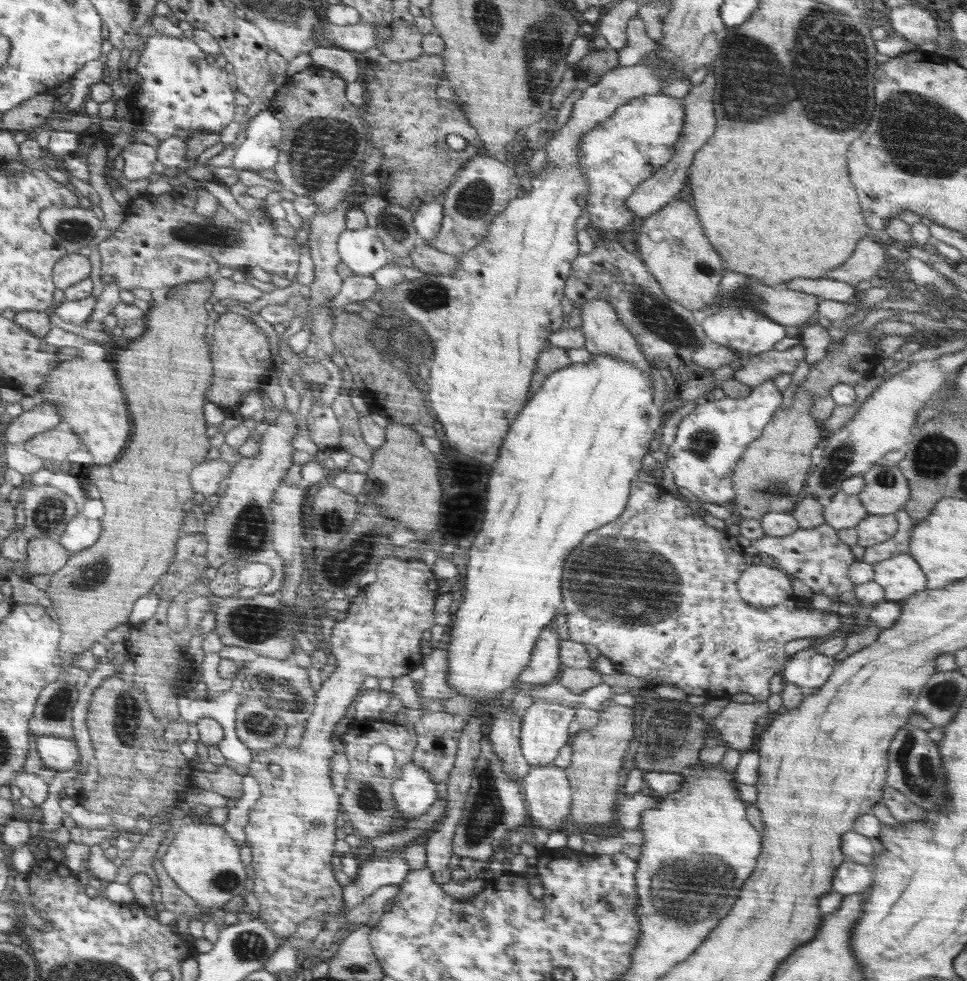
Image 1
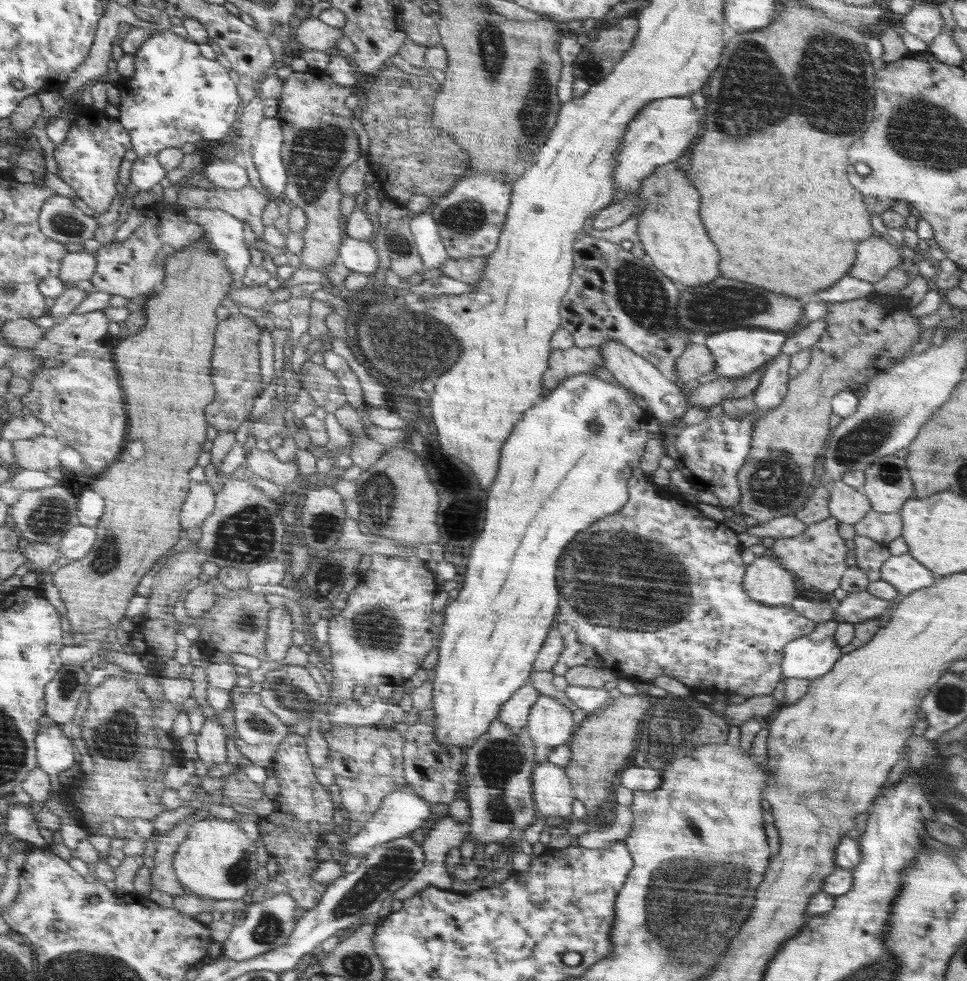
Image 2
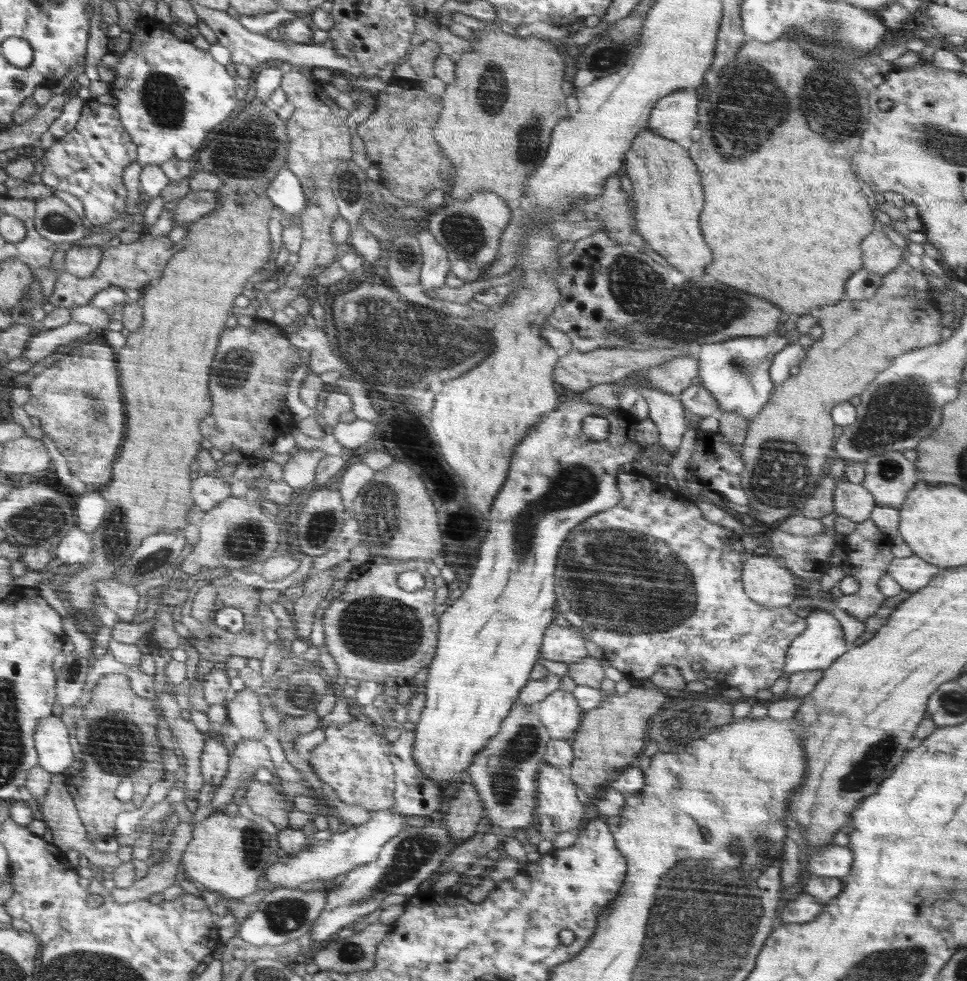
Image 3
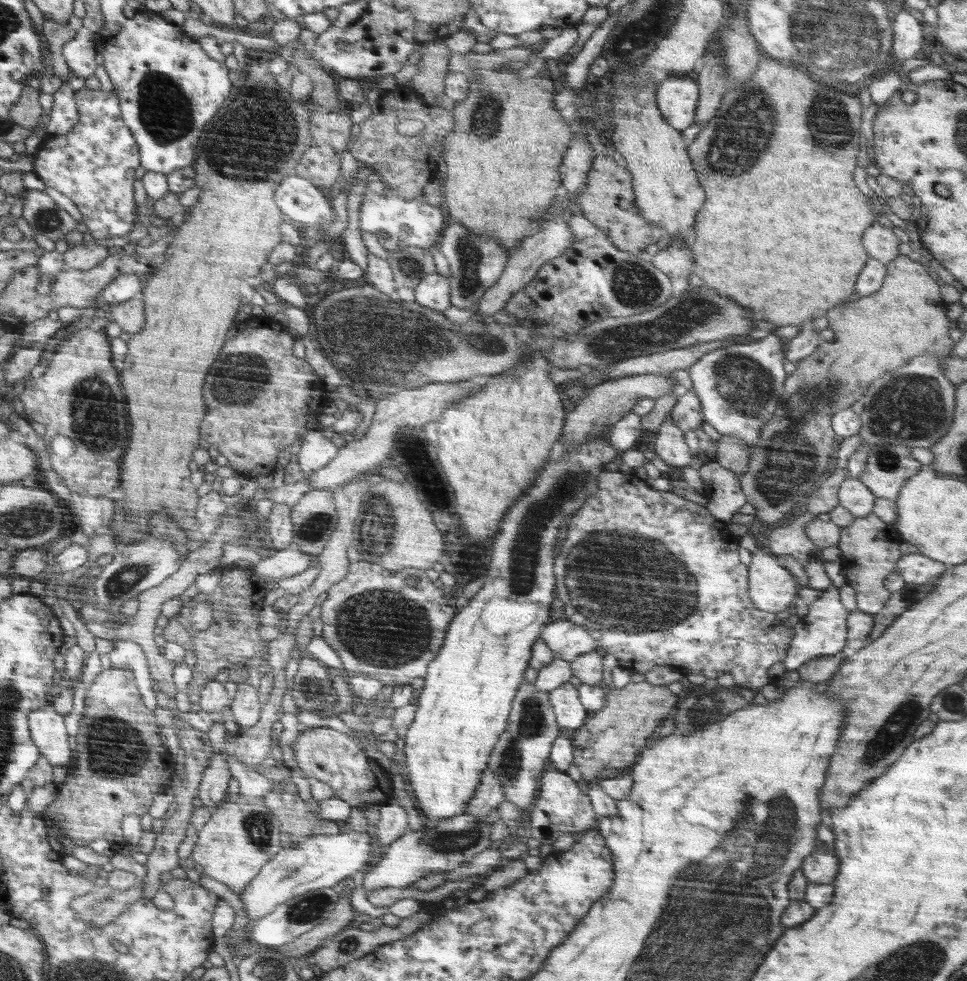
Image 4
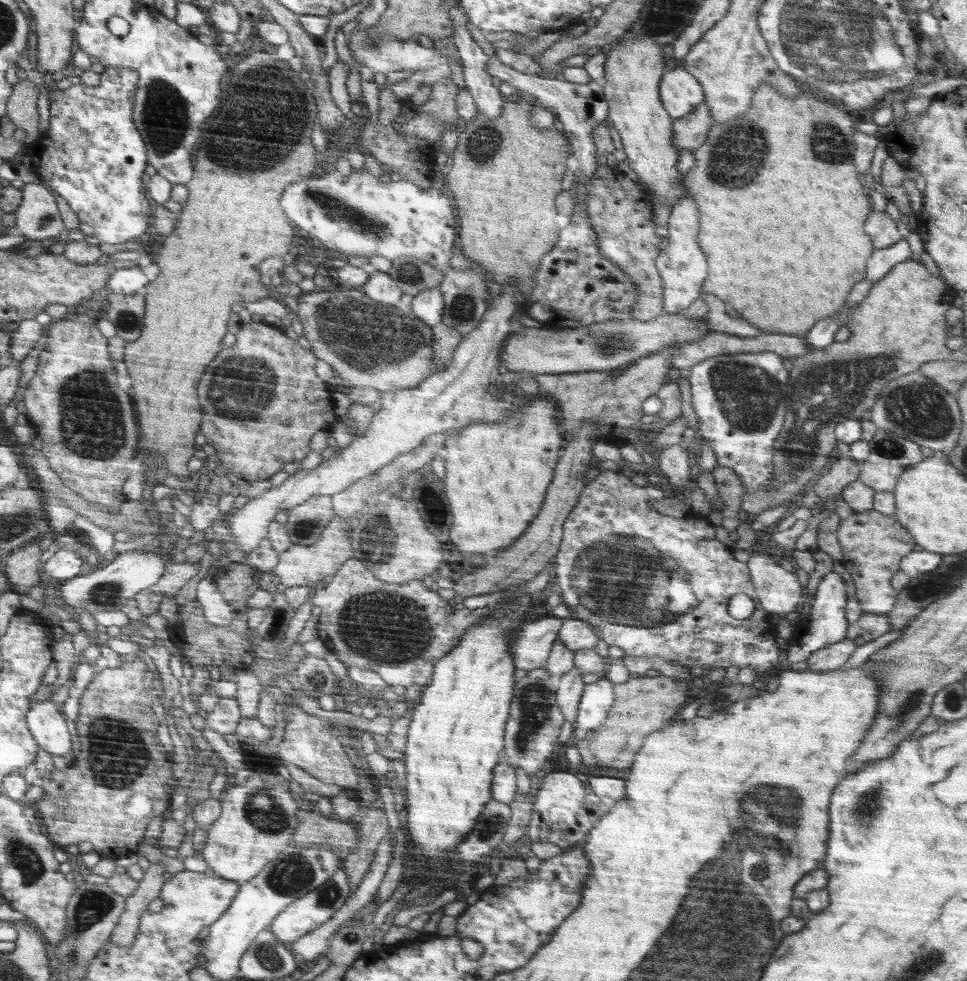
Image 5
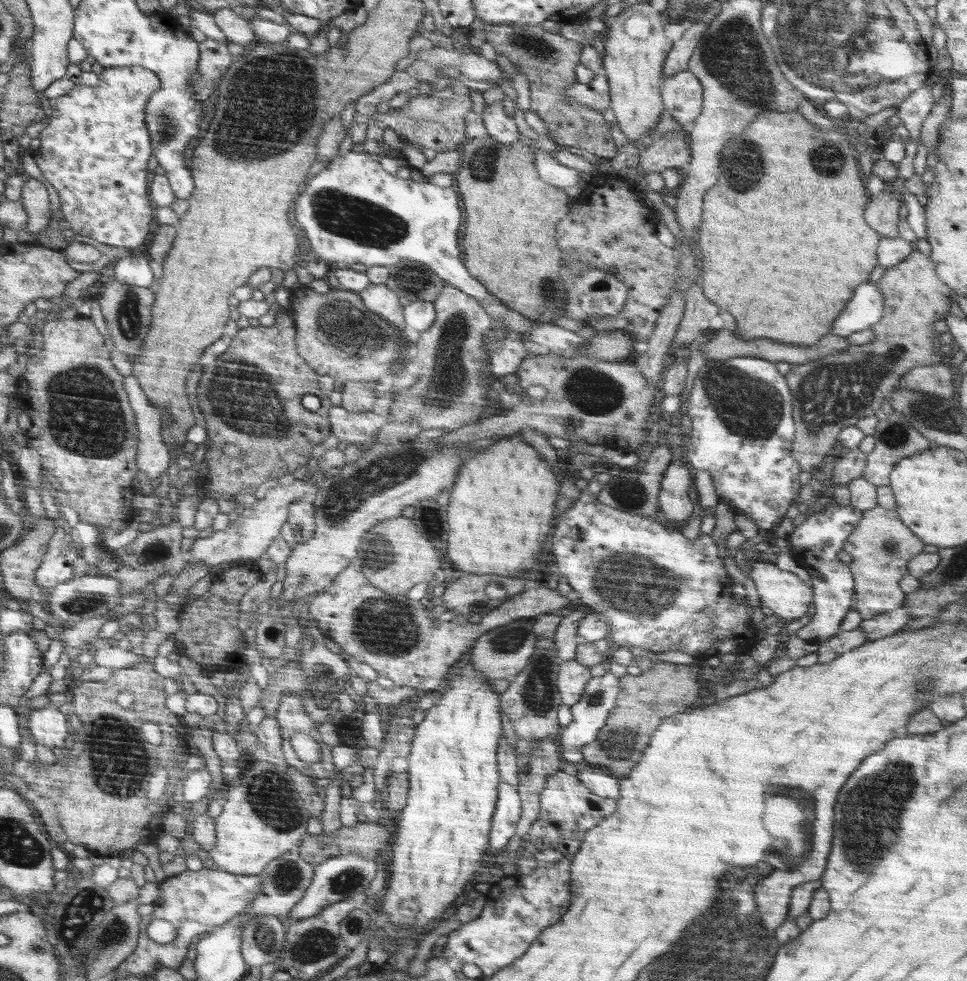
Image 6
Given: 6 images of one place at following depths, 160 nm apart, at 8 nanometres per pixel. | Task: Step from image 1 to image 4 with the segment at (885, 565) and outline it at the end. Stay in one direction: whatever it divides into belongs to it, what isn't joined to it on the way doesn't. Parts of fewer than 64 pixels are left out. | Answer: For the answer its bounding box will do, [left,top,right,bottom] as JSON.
[896,553,949,583]

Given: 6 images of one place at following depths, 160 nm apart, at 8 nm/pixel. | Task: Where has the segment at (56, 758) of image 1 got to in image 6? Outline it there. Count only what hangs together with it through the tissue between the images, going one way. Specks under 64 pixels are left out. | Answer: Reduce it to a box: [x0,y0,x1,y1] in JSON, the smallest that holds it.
[28,704,68,749]

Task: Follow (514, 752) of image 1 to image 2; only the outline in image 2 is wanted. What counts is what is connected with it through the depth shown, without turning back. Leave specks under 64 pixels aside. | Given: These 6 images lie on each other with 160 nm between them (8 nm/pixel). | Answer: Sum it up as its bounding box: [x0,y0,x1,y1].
[497,681,541,734]

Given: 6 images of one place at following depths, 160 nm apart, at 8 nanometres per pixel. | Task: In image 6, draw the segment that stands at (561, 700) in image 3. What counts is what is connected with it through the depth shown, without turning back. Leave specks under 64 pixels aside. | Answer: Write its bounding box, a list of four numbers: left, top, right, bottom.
[558,660,591,707]

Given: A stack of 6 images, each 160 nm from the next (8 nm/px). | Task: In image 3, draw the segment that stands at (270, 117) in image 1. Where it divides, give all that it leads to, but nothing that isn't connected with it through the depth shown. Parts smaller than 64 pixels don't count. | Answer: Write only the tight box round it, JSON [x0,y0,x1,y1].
[267,165,307,219]

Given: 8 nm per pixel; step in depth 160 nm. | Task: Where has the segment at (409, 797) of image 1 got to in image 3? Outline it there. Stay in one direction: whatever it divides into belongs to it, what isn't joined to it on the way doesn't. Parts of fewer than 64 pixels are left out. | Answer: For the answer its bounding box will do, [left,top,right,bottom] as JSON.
[265,808,410,888]

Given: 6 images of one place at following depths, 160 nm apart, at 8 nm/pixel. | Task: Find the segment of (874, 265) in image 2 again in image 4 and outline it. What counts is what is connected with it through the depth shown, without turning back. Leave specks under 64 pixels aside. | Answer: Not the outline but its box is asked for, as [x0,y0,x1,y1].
[862,222,901,266]

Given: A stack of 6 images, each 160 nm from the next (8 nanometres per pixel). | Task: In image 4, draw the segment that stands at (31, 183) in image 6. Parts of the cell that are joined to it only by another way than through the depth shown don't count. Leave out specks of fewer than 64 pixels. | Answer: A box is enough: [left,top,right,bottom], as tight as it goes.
[21,190,77,242]

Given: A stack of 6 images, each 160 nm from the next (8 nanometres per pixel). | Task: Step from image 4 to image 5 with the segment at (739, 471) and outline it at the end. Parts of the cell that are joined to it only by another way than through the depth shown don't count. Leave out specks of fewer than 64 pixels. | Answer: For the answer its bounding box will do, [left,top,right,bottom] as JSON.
[713,466,745,533]

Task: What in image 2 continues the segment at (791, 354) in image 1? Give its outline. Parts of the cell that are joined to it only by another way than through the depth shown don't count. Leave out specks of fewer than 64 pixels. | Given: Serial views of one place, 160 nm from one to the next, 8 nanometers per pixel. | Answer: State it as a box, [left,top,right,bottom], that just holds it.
[689,360,771,408]

